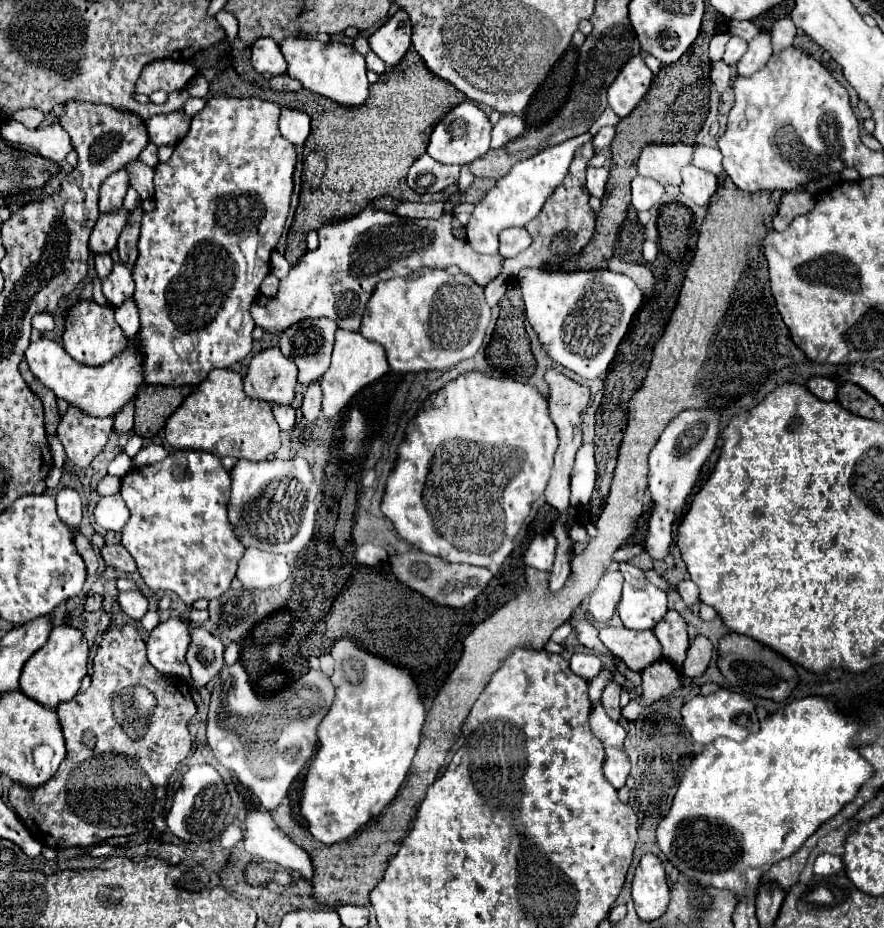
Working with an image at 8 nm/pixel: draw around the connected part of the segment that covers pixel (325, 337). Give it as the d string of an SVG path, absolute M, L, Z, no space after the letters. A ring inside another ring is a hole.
M311 318L279 334L279 350L297 366L301 384L311 384L327 372L335 330L333 320Z

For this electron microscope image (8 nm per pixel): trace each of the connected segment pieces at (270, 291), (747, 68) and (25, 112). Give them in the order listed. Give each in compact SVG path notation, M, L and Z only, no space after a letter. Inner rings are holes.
M267 274L267 278L261 284L261 294L267 296L267 298L271 298L271 296L275 296L277 288L279 288L279 278L273 276L273 274Z
M761 32L757 38L753 38L749 42L749 50L745 52L745 56L737 64L737 74L739 76L755 74L759 68L763 68L767 64L771 54L773 54L771 36L769 36L769 32Z
M23 108L23 110L17 110L13 116L13 120L19 120L21 124L25 124L27 128L39 128L39 124L43 122L45 114L35 110L35 108Z

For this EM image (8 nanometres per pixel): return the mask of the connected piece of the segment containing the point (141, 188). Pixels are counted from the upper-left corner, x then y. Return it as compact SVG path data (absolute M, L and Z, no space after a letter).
M139 160L131 162L125 166L127 172L129 172L129 180L131 180L131 186L137 190L139 194L139 200L145 202L147 198L153 196L153 170L145 164L141 164Z

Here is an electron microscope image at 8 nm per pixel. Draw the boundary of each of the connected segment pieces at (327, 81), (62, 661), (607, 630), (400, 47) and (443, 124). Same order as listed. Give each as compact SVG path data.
M285 38L281 42L281 52L289 64L287 74L303 84L303 88L321 94L341 106L355 108L363 106L369 98L369 82L365 76L363 56L345 44L339 42L319 42L303 38Z
M55 626L47 644L25 662L19 678L19 690L25 692L25 696L29 696L31 700L55 710L61 702L67 702L77 694L81 678L87 674L87 656L87 640L79 628Z
M605 626L599 632L603 644L621 658L629 670L643 670L661 658L661 644L651 630L635 632L629 628Z
M399 10L393 18L389 18L371 38L371 50L391 68L397 66L399 60L411 46L411 20L405 10Z
M469 100L461 102L459 106L449 110L447 116L435 126L427 146L427 154L439 160L441 164L461 164L461 166L469 164L487 154L491 142L491 128L493 126L489 116L479 106L475 106Z

